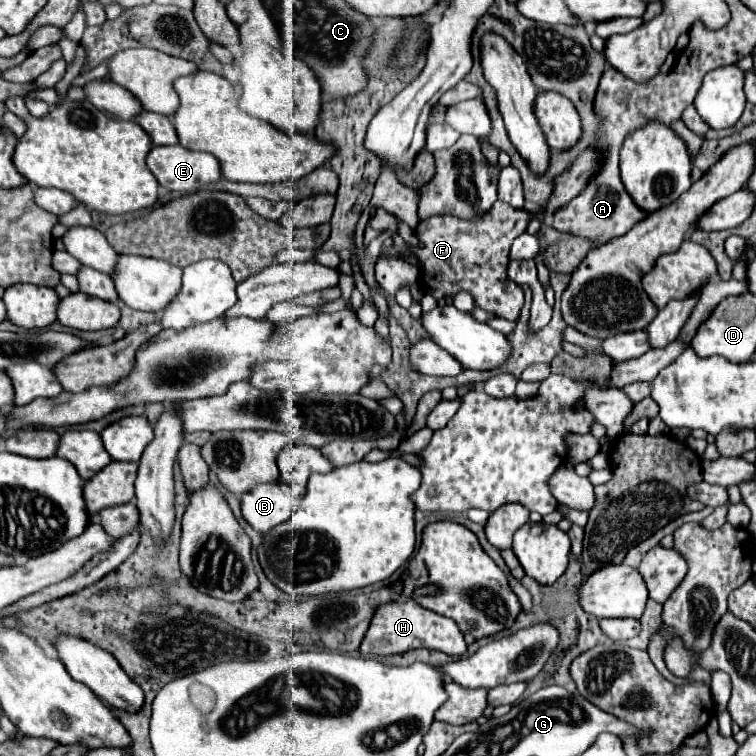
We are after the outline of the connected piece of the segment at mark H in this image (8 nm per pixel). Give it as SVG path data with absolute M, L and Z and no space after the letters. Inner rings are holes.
M412 599L408 601L390 601L380 607L376 607L370 627L362 639L360 653L364 655L396 655L406 653L412 649L438 649L448 655L464 655L466 653L466 641L458 625L444 617L436 615L434 611L428 611L420 605L416 605Z

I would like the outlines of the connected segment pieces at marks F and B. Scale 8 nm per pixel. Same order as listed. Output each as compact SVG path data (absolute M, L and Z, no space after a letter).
M496 201L482 217L458 219L452 215L440 215L420 221L414 229L414 237L418 239L416 245L406 243L406 247L418 259L422 271L420 289L424 295L432 295L440 301L454 297L458 291L468 291L474 297L476 307L494 317L516 321L524 305L524 293L522 287L506 275L508 249L512 247L512 241L526 231L530 219L532 215L528 211L518 211Z
M284 481L258 483L240 497L242 517L260 533L284 523L296 507L298 497L284 485Z

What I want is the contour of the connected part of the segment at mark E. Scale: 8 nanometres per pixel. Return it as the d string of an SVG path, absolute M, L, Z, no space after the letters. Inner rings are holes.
M168 145L168 147L152 147L152 151L146 157L146 165L152 171L152 175L158 179L160 187L172 191L172 193L194 193L202 189L204 185L222 179L220 163L216 163L216 157L208 153L198 153L184 149L182 145Z

